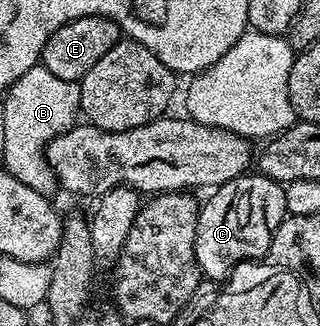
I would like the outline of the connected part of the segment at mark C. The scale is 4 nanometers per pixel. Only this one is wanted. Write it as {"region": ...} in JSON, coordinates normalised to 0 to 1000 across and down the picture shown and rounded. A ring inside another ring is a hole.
{"region":[[[809,531],[747,537],[653,598],[663,601],[634,613],[619,666],[613,807],[641,859],[700,862],[747,807],[822,798],[847,773],[850,718],[900,660],[894,604],[878,564]]]}

